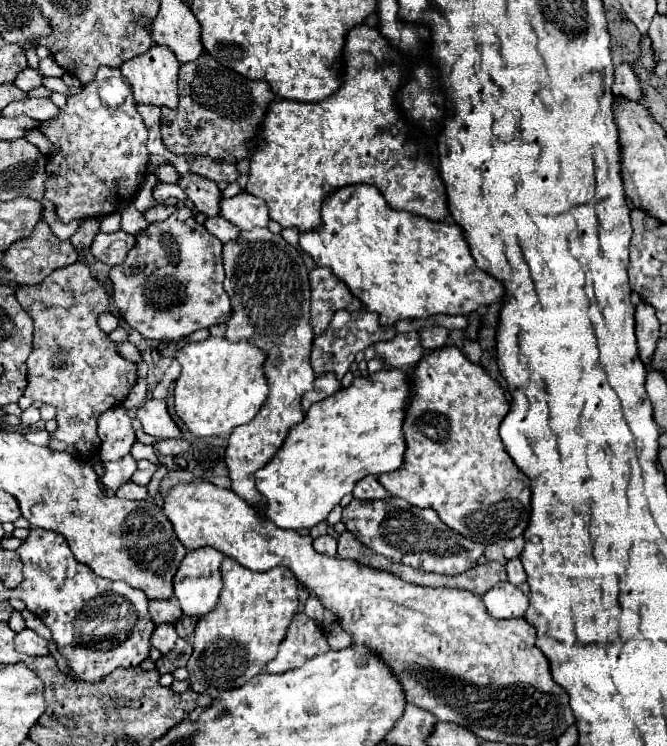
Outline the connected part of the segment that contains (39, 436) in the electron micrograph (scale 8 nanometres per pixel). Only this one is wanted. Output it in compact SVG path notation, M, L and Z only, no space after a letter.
M45 429L37 432L28 432L25 434L25 438L32 444L47 446L50 440L50 433Z

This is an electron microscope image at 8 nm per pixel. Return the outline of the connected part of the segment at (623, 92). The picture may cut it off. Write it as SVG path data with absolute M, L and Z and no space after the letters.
M618 64L616 66L614 98L626 98L626 100L640 100L642 98L638 76L634 74L630 64Z

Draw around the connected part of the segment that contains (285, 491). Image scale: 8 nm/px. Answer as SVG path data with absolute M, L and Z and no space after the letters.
M392 368L392 370L380 370L378 374L370 374L366 378L362 376L354 378L348 388L342 388L336 394L316 402L306 412L304 422L292 426L276 456L256 472L256 488L262 492L262 496L268 502L266 508L268 520L280 528L310 530L326 520L332 508L340 504L342 496L352 492L358 480L370 474L384 474L400 468L406 452L402 424L410 396L412 396L410 370L404 372Z

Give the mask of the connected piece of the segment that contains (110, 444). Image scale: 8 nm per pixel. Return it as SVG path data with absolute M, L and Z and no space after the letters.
M116 406L106 410L98 422L98 436L102 440L100 458L102 462L110 462L122 458L130 452L132 444L136 442L136 434L132 428L132 420L128 418L124 406Z

